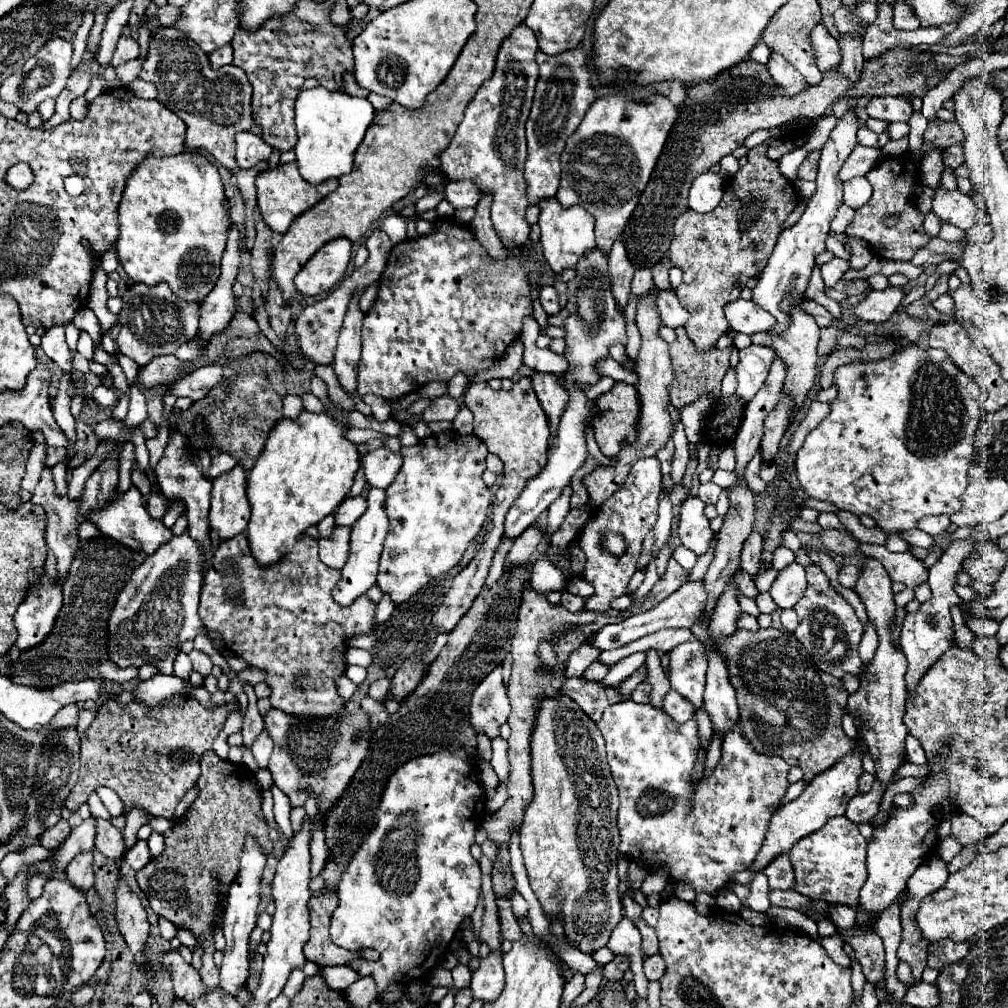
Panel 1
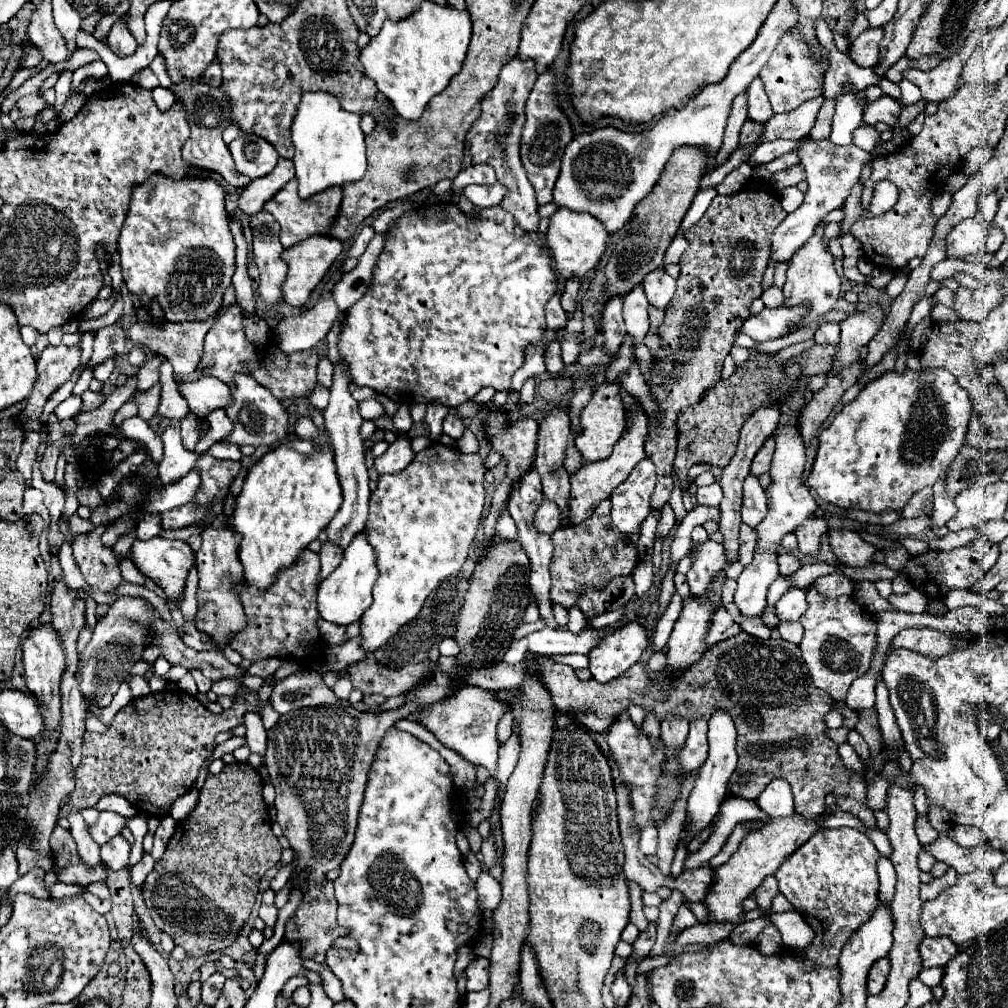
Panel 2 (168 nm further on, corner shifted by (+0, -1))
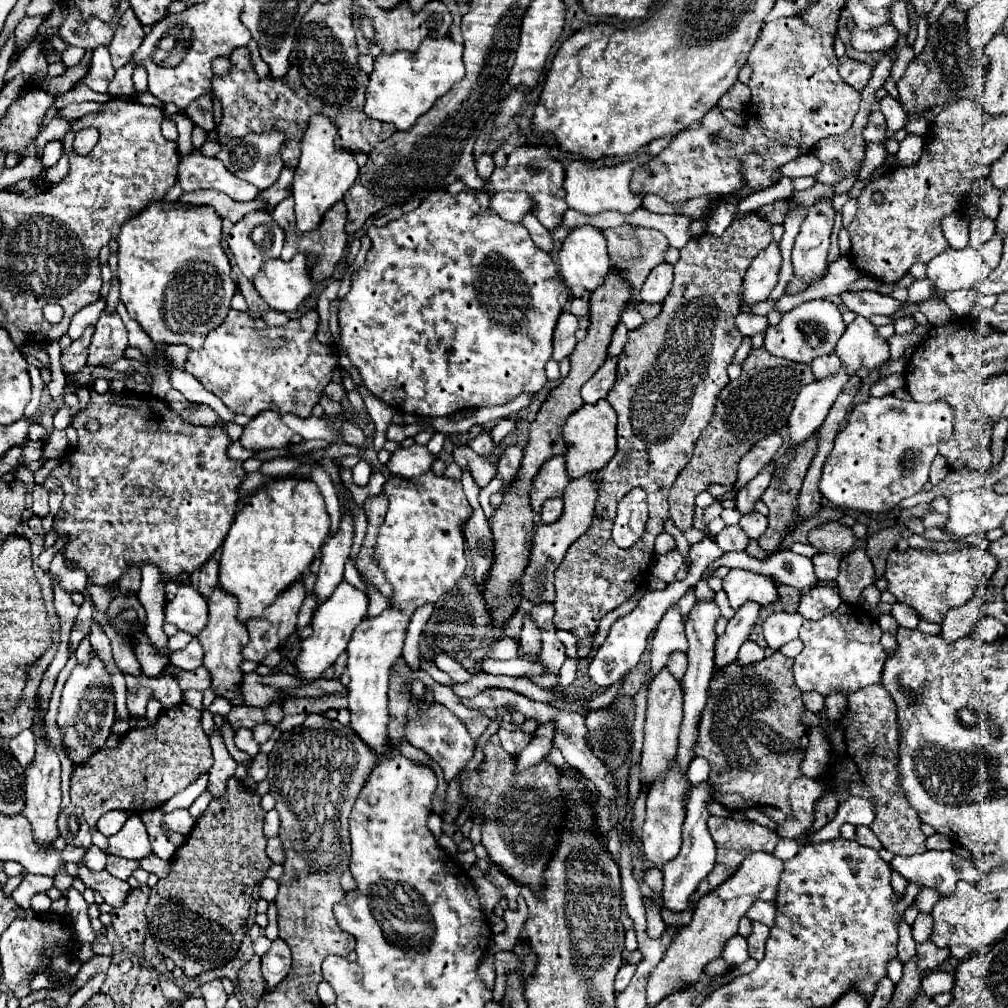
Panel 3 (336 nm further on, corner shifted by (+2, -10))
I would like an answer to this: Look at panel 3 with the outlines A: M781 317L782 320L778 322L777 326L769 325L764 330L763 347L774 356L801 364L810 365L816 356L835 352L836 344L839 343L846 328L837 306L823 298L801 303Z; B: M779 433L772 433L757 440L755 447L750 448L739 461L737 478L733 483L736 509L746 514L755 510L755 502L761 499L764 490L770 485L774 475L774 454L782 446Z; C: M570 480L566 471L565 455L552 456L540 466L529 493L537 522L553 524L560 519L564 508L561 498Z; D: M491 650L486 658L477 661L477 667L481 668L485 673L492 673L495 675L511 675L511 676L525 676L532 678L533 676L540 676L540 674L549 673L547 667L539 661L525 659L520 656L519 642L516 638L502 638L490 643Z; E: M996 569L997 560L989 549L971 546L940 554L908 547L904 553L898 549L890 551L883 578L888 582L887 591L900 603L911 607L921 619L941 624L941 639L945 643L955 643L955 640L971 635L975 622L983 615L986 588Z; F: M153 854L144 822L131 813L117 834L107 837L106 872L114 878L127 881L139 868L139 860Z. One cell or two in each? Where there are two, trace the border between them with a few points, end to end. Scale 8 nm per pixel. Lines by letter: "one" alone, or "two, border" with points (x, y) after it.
A: one
B: two, border (772, 461), (768, 461), (735, 496)
C: two, border (560, 499), (558, 497), (547, 499), (541, 506), (537, 517)
D: two, border (519, 656), (507, 659), (486, 658)
E: two, border (985, 589), (977, 590), (965, 602), (952, 607), (945, 614), (941, 624)
F: two, border (107, 854), (120, 855), (138, 861)

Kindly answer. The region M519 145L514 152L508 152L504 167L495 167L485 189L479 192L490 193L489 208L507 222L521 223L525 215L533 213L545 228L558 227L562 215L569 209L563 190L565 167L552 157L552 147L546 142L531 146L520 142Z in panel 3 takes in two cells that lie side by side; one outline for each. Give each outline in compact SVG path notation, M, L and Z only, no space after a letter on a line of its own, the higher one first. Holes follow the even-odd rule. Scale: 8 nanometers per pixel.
M520 142L514 152L508 152L507 163L504 167L495 167L492 176L486 181L485 189L479 192L526 192L534 204L533 214L545 228L553 229L561 225L562 215L569 209L565 199L563 183L565 167L552 157L552 147L546 142L536 145Z
M490 192L489 208L507 222L521 223L534 204L526 192Z

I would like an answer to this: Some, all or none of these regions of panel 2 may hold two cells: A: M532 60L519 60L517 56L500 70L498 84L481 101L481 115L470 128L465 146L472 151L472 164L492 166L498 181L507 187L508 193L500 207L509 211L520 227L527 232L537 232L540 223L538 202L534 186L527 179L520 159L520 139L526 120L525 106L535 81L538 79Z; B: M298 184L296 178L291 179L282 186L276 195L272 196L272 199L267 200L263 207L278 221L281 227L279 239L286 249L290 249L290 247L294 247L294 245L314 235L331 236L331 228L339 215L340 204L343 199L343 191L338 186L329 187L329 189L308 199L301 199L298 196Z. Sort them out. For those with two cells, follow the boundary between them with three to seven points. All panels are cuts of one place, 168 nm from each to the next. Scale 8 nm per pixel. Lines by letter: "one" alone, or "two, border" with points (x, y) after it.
A: one
B: one

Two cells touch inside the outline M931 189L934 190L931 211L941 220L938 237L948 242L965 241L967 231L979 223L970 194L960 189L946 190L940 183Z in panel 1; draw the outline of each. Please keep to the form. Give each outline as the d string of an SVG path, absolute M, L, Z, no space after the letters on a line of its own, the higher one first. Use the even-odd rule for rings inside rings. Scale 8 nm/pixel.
M940 183L931 189L934 190L931 211L941 221L958 226L963 231L972 231L976 227L979 223L977 207L968 192L960 189L946 190Z
M941 221L940 233L938 237L948 242L962 242L965 241L967 231L961 230L958 226Z

